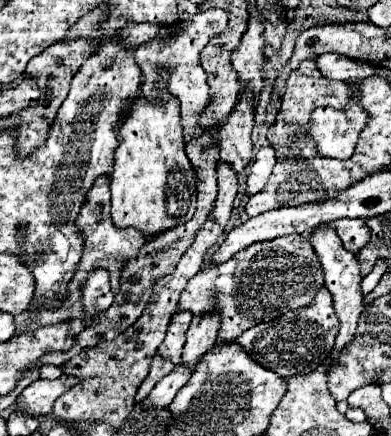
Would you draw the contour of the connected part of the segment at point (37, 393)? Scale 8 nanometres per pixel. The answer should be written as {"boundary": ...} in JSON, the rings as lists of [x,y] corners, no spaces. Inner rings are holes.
{"boundary":[[[61,374],[57,380],[41,380],[39,378],[29,388],[25,388],[21,398],[17,398],[17,406],[19,406],[19,410],[29,412],[31,416],[49,414],[53,410],[55,400],[61,394],[65,394],[67,390],[71,390],[77,382],[79,382],[79,378],[73,378],[67,374]]]}

